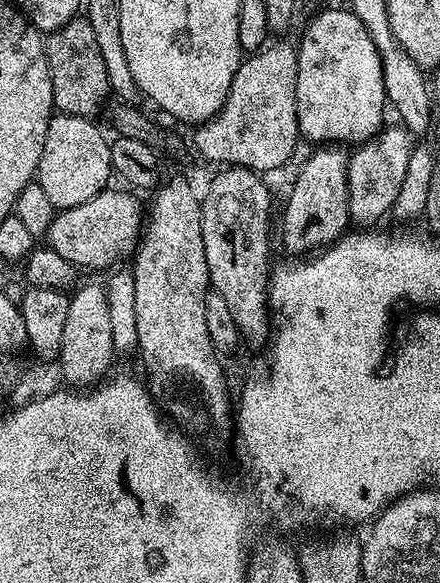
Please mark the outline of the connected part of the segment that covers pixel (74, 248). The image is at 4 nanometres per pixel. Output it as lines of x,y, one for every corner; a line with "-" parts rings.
112,190
99,191
82,205
66,207
55,212
46,236
47,246
76,269
89,267
92,271
107,272
123,264
127,260
124,258
127,255
129,258
135,252
142,238
142,224
146,219
142,203
140,207
131,190

